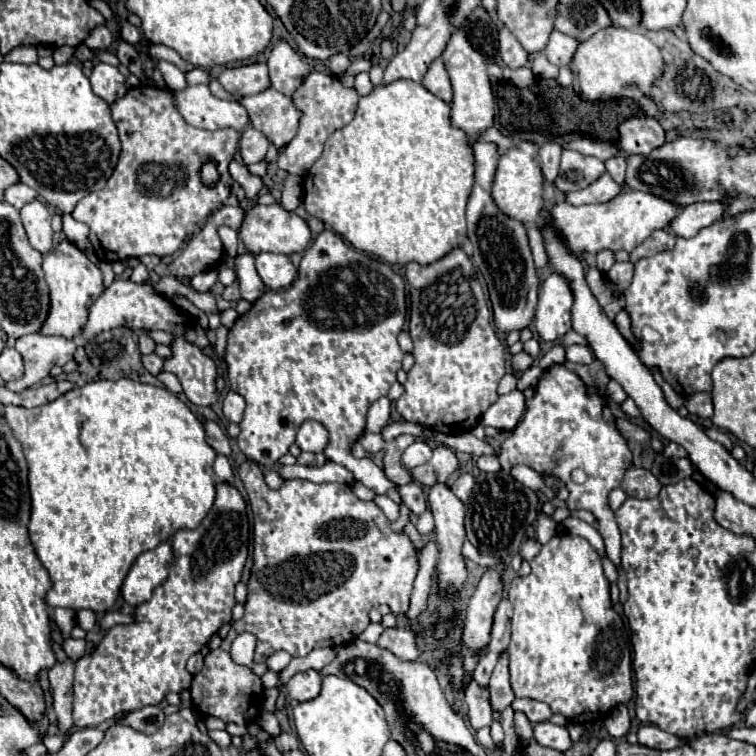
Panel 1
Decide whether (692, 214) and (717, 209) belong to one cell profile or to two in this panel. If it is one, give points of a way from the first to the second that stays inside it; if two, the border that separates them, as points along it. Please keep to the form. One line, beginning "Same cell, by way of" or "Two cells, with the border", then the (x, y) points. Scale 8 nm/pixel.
Same cell, by way of (704, 210)

